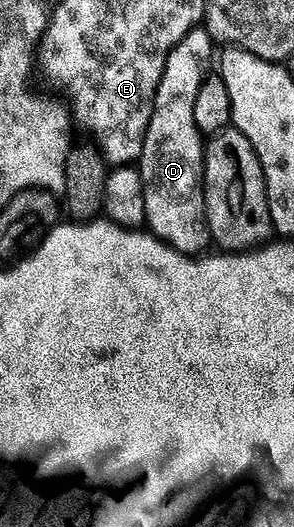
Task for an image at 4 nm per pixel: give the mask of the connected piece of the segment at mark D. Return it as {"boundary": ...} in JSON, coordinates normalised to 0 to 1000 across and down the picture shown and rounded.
{"boundary":[[[653,53],[568,101],[548,152],[527,169],[493,273],[473,290],[466,321],[486,343],[493,429],[568,467],[619,482],[673,484],[711,467],[704,412],[690,400],[694,256],[656,228],[670,167],[724,125],[724,82],[697,53]]]}

